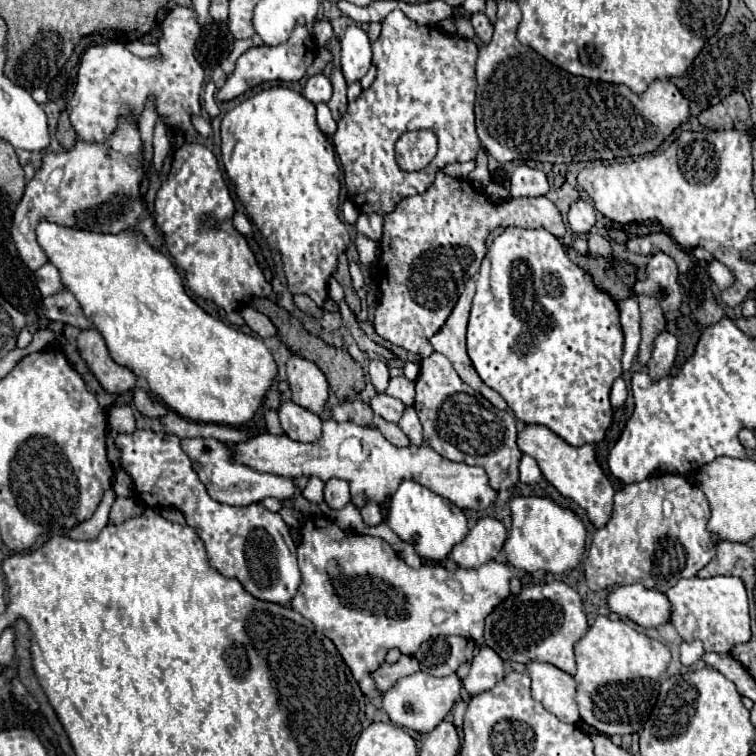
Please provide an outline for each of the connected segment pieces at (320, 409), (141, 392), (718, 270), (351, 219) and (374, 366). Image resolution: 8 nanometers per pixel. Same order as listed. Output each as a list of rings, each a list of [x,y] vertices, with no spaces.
[[[291,355],[287,361],[287,381],[291,387],[291,401],[313,411],[315,415],[325,413],[329,385],[323,371],[313,361],[303,361]]]
[[[135,389],[135,395],[133,395],[133,403],[137,407],[137,411],[145,417],[163,417],[167,413],[167,407],[161,405],[159,401],[155,401],[145,389]]]
[[[713,259],[713,261],[709,263],[709,275],[711,275],[711,279],[715,281],[715,285],[717,285],[719,289],[727,289],[729,285],[735,283],[733,273],[731,273],[723,263],[719,263],[717,259]]]
[[[345,199],[345,203],[343,203],[341,211],[343,211],[345,221],[347,221],[347,223],[351,223],[351,225],[353,225],[353,223],[357,221],[357,217],[359,217],[359,209],[357,209],[357,205],[355,205],[351,199]]]
[[[371,359],[369,379],[371,379],[377,393],[383,393],[387,389],[387,385],[389,385],[389,369],[381,359]]]

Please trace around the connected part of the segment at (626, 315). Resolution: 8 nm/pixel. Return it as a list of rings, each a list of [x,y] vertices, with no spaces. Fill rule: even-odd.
[[[623,299],[617,301],[617,309],[619,309],[619,319],[621,319],[621,327],[623,327],[623,337],[625,337],[625,345],[623,345],[623,369],[629,371],[631,363],[637,355],[637,347],[639,347],[639,305],[635,299]]]

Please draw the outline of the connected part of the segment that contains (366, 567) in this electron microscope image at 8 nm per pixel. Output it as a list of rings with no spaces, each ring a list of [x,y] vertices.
[[[325,517],[309,519],[301,529],[303,541],[297,547],[299,569],[303,583],[297,595],[291,601],[291,609],[309,619],[317,631],[329,637],[343,661],[351,669],[355,681],[367,697],[379,697],[371,681],[371,669],[385,661],[385,655],[391,647],[399,647],[403,655],[413,655],[423,641],[439,635],[461,635],[483,643],[483,621],[503,597],[509,597],[509,581],[513,577],[507,563],[489,561],[479,569],[453,569],[449,571],[441,563],[423,563],[419,569],[409,567],[393,547],[379,537],[371,535],[351,535],[341,531],[333,521]]]

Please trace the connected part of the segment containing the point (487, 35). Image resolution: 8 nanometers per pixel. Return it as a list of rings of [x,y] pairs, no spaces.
[[[473,13],[473,15],[471,15],[471,23],[473,23],[475,31],[477,31],[477,37],[479,37],[483,43],[487,43],[487,41],[491,39],[491,35],[493,35],[493,25],[491,25],[491,21],[487,19],[487,15],[485,15],[485,13]]]

